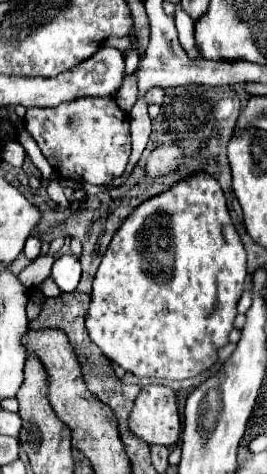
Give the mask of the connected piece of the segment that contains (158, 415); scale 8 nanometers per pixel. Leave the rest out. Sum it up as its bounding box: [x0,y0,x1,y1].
[129,384,181,444]

